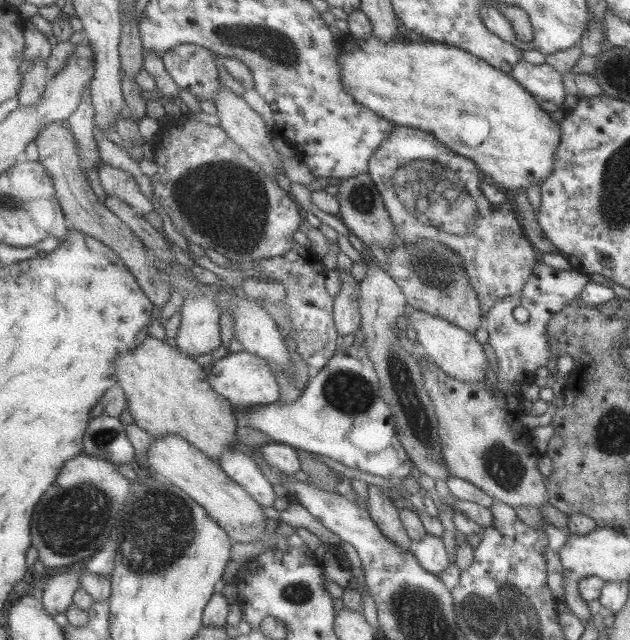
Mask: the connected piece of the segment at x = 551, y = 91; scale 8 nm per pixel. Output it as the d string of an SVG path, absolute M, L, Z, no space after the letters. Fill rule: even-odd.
M522 58L509 74L516 79L521 88L525 88L537 100L549 100L564 108L562 105L566 94L563 88L563 75L553 70L549 64L533 65Z

